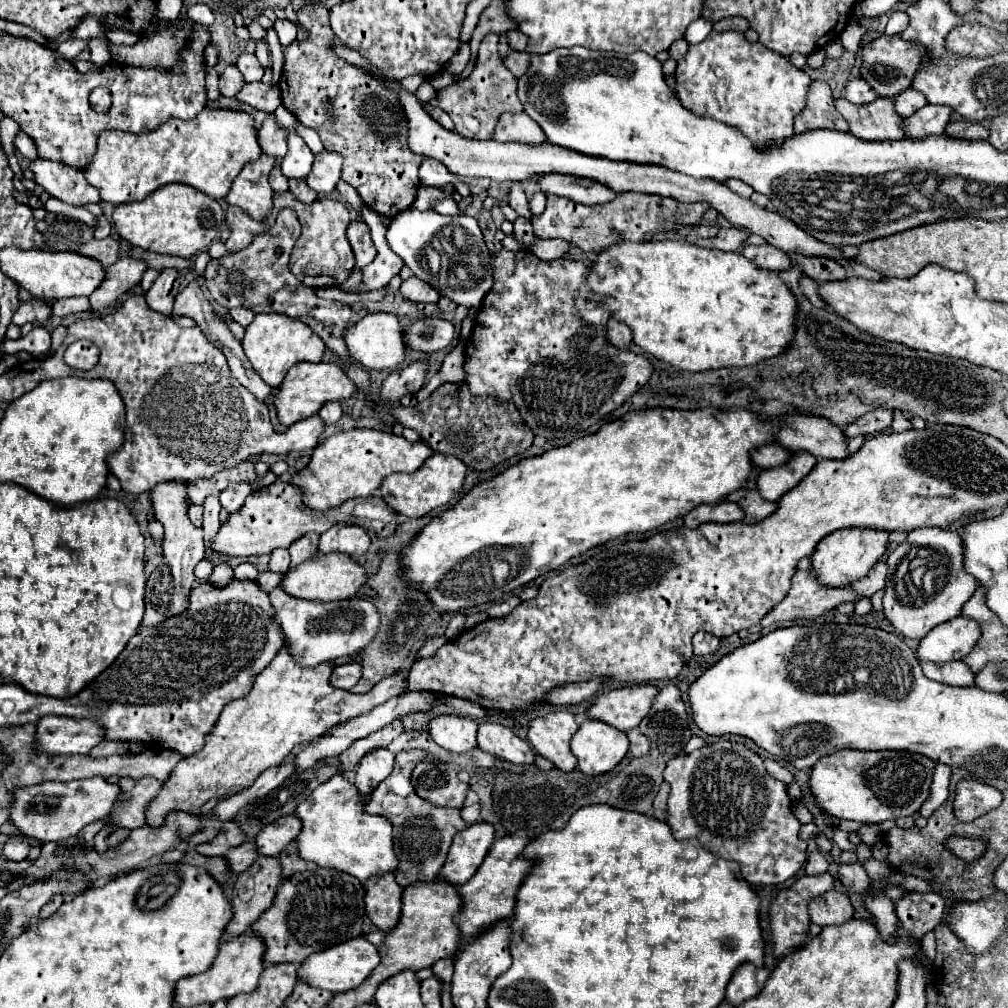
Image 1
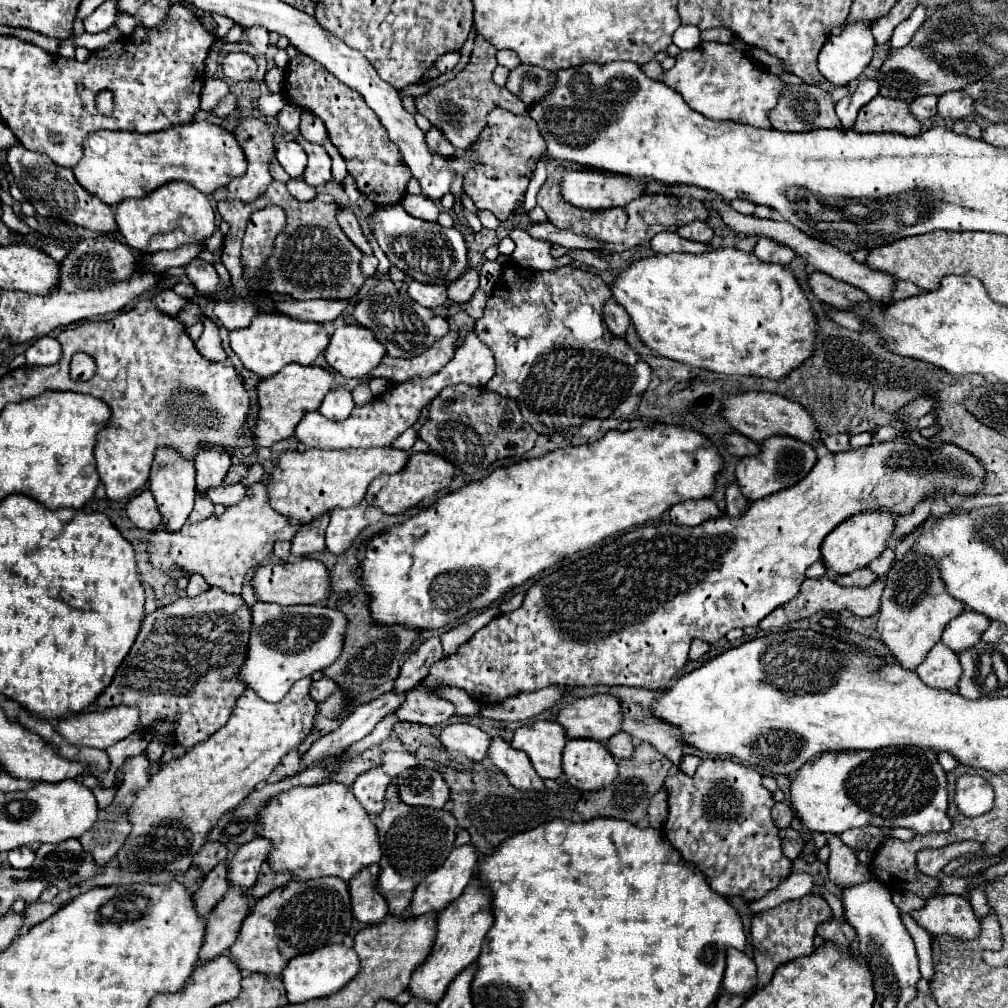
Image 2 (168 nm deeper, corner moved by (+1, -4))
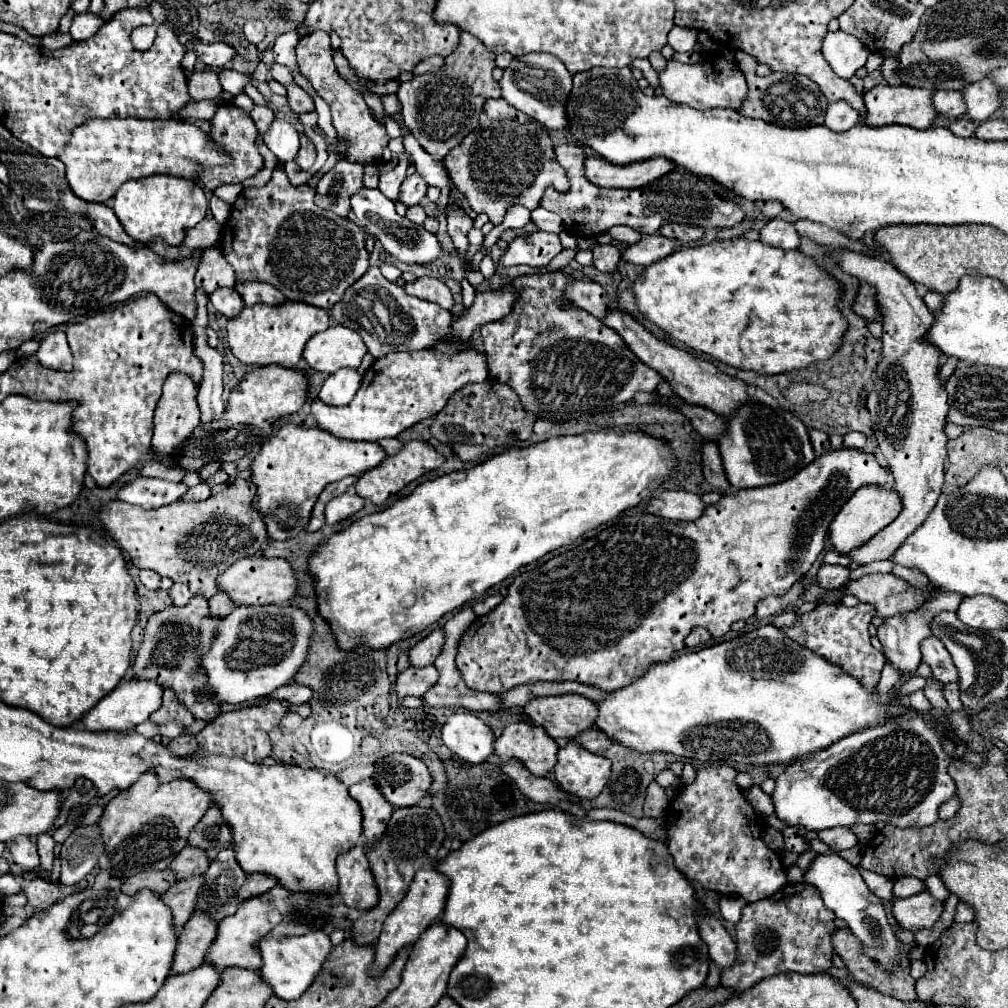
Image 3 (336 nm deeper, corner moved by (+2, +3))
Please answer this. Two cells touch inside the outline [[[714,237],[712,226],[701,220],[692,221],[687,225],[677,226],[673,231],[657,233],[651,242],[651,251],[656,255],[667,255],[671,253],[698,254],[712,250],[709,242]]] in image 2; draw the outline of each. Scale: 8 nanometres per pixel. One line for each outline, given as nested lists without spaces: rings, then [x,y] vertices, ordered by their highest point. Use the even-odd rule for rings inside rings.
[[[701,220],[692,221],[692,223],[687,223],[687,225],[677,226],[674,230],[681,238],[698,243],[708,244],[714,237],[712,226],[708,222]]]
[[[675,230],[659,232],[650,241],[651,251],[654,251],[656,255],[667,255],[676,252],[698,254],[712,250],[712,246],[709,246],[709,244],[681,238]]]

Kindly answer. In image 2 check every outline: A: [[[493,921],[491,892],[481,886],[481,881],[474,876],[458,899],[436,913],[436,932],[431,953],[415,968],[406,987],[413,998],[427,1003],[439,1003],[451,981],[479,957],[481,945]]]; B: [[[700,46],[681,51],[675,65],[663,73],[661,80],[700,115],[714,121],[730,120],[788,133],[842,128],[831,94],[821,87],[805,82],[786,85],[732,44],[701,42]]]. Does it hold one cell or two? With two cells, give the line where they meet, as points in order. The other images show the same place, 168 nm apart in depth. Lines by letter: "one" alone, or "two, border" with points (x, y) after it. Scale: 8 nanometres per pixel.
A: one
B: two, border (785, 84), (778, 94), (774, 105), (767, 113), (767, 119), (771, 127)

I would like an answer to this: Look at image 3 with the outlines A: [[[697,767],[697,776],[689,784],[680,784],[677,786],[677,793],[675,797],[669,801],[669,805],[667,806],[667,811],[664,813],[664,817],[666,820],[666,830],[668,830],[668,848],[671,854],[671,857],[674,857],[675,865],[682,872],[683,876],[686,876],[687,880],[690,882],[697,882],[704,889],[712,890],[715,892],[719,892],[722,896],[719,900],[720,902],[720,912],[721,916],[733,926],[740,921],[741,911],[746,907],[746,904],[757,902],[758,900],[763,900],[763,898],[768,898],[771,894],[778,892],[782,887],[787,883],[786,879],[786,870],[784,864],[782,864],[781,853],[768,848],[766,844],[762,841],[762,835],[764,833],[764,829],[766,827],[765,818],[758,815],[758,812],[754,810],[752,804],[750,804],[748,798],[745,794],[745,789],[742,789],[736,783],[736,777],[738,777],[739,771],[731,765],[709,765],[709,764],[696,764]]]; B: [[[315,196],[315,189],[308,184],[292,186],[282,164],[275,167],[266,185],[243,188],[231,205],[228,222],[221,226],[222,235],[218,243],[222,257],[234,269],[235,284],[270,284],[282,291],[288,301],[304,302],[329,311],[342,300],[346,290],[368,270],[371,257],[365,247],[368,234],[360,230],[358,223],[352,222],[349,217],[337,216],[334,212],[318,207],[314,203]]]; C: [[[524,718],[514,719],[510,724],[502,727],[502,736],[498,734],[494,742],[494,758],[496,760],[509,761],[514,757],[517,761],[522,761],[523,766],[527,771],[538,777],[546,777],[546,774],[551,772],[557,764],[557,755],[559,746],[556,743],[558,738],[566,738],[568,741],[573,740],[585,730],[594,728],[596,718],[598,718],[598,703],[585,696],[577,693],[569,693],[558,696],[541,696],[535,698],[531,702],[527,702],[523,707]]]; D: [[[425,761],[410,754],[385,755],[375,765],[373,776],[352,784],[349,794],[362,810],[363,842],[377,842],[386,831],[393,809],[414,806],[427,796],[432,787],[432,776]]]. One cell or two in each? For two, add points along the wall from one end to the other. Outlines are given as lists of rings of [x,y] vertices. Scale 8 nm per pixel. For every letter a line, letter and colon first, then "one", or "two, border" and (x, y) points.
A: two, border (722, 895), (737, 894), (749, 902)
B: one
C: two, border (524, 718), (526, 717), (535, 724), (540, 725), (555, 740)
D: two, border (373, 776), (382, 795), (393, 808)

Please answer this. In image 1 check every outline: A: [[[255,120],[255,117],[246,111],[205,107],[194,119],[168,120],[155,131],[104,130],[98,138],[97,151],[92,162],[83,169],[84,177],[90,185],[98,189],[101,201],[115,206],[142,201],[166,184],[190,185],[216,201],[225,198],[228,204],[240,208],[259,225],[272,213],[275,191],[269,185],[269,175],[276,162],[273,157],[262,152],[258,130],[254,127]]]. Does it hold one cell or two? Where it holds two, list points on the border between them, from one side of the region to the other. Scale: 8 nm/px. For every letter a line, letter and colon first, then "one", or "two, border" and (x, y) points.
A: two, border (262, 152), (257, 159), (248, 162), (239, 171), (227, 195), (224, 197)

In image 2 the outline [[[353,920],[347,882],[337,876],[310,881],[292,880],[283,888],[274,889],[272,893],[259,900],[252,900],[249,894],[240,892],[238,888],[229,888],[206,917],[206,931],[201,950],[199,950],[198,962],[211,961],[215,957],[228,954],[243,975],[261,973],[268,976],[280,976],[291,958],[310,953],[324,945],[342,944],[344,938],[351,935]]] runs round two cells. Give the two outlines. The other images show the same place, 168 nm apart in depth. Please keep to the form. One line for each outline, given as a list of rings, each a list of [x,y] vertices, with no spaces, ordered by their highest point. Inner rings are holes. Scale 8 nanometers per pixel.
[[[337,876],[312,879],[310,881],[292,880],[283,888],[274,889],[272,893],[259,900],[254,900],[254,906],[243,919],[239,935],[231,947],[228,956],[242,974],[261,973],[268,976],[280,976],[289,960],[303,953],[310,953],[324,945],[339,943],[351,935],[353,922],[351,911],[351,896],[347,882]]]
[[[229,888],[219,903],[206,917],[206,931],[203,936],[198,962],[207,962],[228,954],[235,943],[243,919],[254,906],[249,894],[238,888]]]

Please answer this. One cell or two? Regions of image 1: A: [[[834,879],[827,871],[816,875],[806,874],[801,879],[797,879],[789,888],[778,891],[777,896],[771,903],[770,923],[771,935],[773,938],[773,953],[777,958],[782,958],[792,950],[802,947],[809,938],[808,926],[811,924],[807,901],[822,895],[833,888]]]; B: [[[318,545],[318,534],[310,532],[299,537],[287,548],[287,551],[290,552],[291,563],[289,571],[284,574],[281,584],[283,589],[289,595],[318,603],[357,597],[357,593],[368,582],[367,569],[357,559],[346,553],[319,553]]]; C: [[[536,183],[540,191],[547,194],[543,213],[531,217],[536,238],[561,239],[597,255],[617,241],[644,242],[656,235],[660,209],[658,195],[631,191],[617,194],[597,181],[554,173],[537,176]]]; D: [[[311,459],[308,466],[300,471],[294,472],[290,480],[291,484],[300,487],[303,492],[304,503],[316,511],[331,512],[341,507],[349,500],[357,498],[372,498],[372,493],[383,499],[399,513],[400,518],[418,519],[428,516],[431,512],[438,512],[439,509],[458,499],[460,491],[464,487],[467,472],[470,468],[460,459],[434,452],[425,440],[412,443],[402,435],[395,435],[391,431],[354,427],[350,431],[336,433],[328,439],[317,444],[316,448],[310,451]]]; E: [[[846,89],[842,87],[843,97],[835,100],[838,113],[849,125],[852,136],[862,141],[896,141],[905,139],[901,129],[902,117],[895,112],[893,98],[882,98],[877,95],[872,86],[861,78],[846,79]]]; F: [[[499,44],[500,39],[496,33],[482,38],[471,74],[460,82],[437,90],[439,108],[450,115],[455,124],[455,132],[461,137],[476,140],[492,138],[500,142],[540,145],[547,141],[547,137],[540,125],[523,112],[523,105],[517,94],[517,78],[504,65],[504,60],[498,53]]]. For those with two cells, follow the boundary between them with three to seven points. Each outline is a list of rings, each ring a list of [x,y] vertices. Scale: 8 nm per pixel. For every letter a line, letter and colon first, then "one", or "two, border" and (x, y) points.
A: one
B: two, border (317, 552), (303, 561), (289, 570)
C: two, border (616, 193), (611, 200), (590, 205), (577, 203), (574, 200), (556, 194), (547, 194)
D: two, border (435, 452), (412, 472), (398, 471), (390, 474), (379, 485), (377, 493)
E: two, border (878, 95), (875, 101), (865, 104), (856, 104), (842, 97)
F: two, border (522, 112), (504, 112), (495, 125), (492, 137)

